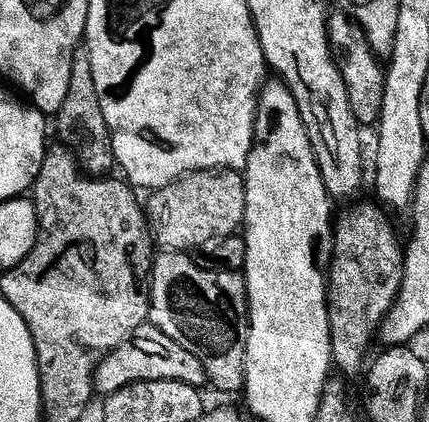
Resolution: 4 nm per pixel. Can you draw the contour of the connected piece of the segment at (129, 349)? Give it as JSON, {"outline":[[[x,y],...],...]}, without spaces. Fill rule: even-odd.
{"outline":[[[152,325],[136,329],[115,351],[104,355],[98,368],[94,370],[94,390],[102,397],[144,381],[180,381],[199,389],[205,388],[208,383],[204,365],[200,365],[200,361],[196,361],[196,357],[192,357],[192,353],[188,353],[184,345],[176,345],[172,337],[160,333],[160,329]]]}

